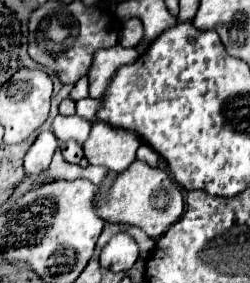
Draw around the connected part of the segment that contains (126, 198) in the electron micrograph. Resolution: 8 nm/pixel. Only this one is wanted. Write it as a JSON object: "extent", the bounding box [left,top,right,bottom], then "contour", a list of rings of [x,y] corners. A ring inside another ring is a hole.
{"extent":[98,161,184,237],"contour":[[[134,161],[122,171],[108,191],[106,201],[100,203],[98,215],[108,223],[124,223],[140,227],[148,237],[160,237],[172,223],[180,219],[184,211],[184,199],[178,185],[162,169],[152,169],[142,161]]]}

